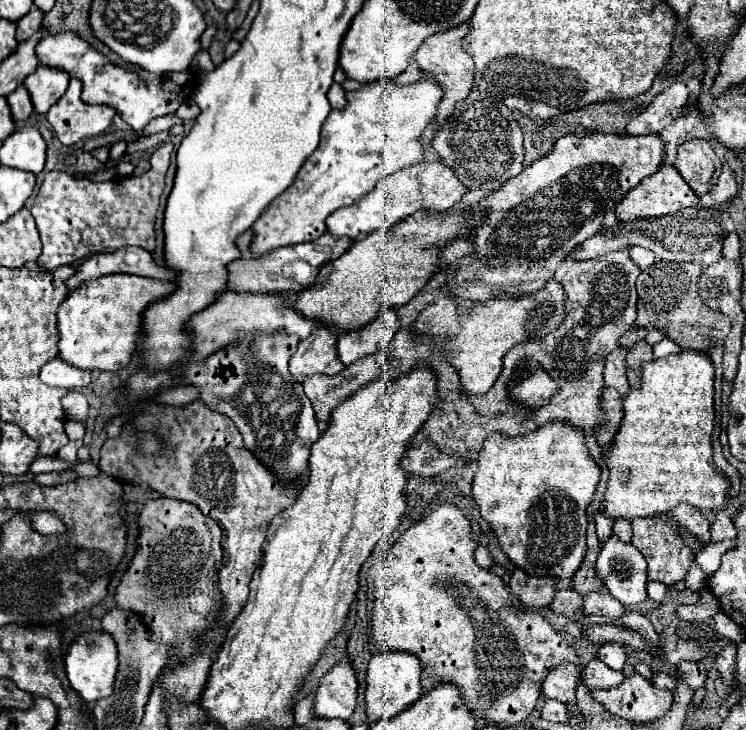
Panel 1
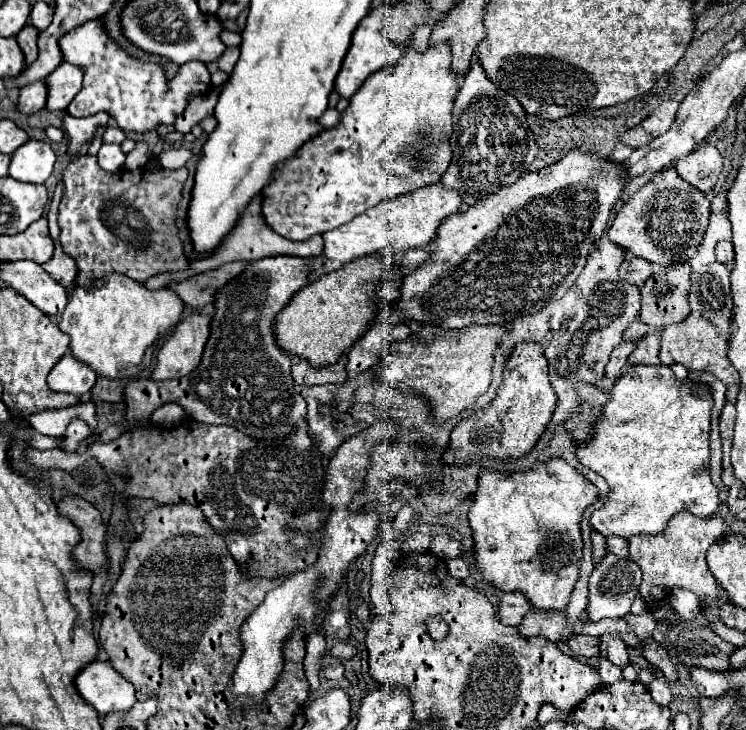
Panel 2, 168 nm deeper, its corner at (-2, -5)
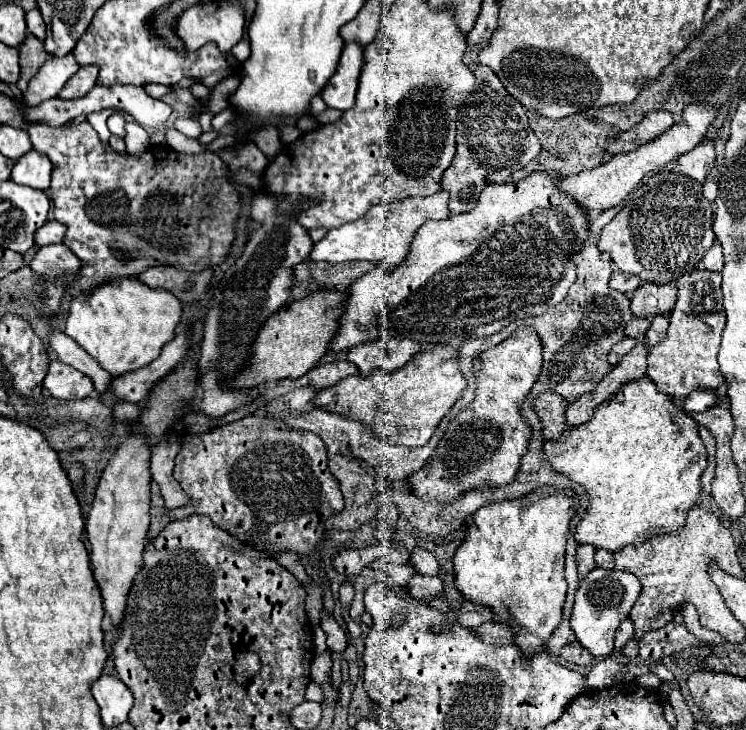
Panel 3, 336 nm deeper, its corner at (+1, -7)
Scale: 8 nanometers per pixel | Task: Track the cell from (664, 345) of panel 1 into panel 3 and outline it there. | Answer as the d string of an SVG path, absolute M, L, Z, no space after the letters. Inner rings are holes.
M695 390L693 394L689 394L685 400L683 400L683 408L687 412L703 412L707 410L709 406L713 406L715 402L715 392L713 390Z

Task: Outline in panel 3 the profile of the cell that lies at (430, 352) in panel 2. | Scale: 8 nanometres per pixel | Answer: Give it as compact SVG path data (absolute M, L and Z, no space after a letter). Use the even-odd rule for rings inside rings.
M435 346L431 352L419 352L407 366L399 370L375 370L373 376L349 376L331 388L319 390L313 402L323 410L345 414L361 422L379 440L419 448L429 442L441 418L465 390L465 378L457 366L457 348Z

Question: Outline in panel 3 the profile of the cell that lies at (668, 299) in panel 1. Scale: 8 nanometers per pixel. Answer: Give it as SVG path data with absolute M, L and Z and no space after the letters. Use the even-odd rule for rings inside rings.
M645 282L631 296L631 312L641 318L669 314L677 298L675 286L657 286L653 282Z

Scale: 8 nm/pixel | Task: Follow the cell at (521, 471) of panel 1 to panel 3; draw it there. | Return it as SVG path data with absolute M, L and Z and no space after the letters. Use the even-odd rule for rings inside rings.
M545 488L545 490L535 490L533 494L527 494L525 498L521 498L521 502L497 502L497 504L489 504L489 506L483 506L483 510L477 510L477 514L473 516L473 524L471 528L467 530L467 536L463 540L463 544L457 548L455 556L453 556L453 570L455 570L455 586L459 588L459 592L465 596L465 600L473 602L473 604L481 604L481 606L489 606L491 612L495 614L493 616L493 622L497 624L505 624L513 630L513 638L515 638L515 644L521 648L523 656L531 656L531 654L537 654L541 650L545 650L545 644L547 640L551 638L551 634L555 632L555 628L559 626L561 622L561 608L563 608L563 602L565 602L565 540L567 540L567 530L569 530L569 522L571 518L575 516L575 510L577 510L577 500L571 498L567 492L563 490L553 490L551 488Z

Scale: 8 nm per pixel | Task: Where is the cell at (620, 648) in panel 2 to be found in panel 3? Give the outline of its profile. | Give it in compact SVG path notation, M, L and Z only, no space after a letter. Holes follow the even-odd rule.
M591 570L575 592L575 604L571 612L571 630L575 632L577 642L587 648L595 658L607 658L615 650L615 632L619 624L629 616L637 596L641 592L641 584L633 574L625 574L619 570Z

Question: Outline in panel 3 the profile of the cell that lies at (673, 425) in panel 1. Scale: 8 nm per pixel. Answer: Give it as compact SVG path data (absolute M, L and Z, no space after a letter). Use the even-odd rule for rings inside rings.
M639 378L637 382L627 382L625 386L621 386L621 390L617 390L617 394L613 394L613 398L605 400L601 406L595 408L593 412L593 418L591 422L587 424L581 424L577 428L569 428L565 430L557 440L547 440L545 446L543 446L543 454L547 458L547 462L551 464L553 472L559 472L563 476L567 476L569 480L581 484L589 496L589 506L575 530L575 542L577 544L589 544L593 548L605 548L609 552L619 552L621 548L625 546L639 546L645 542L647 536L653 536L653 534L667 534L667 532L673 532L677 528L681 528L685 524L685 518L687 518L687 510L693 508L699 500L699 490L701 490L701 472L707 468L707 450L699 438L699 432L697 432L697 424L693 422L693 418L689 418L667 394L661 394L657 390L657 386L653 386L653 382L649 382L649 378Z

